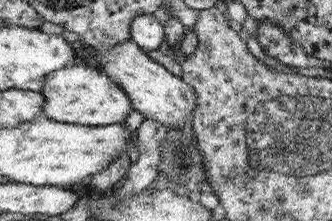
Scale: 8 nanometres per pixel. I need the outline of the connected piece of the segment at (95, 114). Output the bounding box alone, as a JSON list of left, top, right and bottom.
[39,63,134,126]

